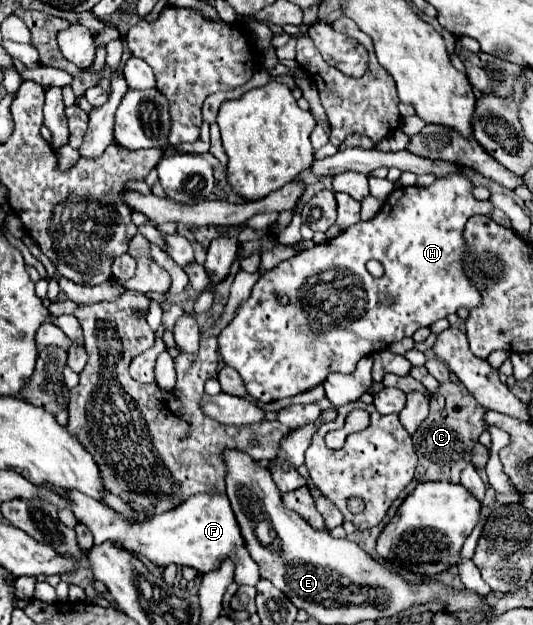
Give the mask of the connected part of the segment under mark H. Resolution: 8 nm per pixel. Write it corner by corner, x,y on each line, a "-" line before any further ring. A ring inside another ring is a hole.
464,174
438,178
430,188
398,188
384,200
384,206
372,220
358,222
336,236
336,240
304,250
260,276
250,296
236,308
234,318
218,336
224,362
240,372
248,394
260,402
302,394
324,382
328,374
352,372
362,356
384,350
392,342
412,336
418,328
458,312
458,308
478,308
482,304
482,292
470,284
464,272
464,258
468,252
464,224
474,214
486,214
504,228
512,228
512,224
490,202
478,202
470,190
472,184
-
368,258
384,266
382,278
368,274
-
278,292
290,298
288,304
278,300

